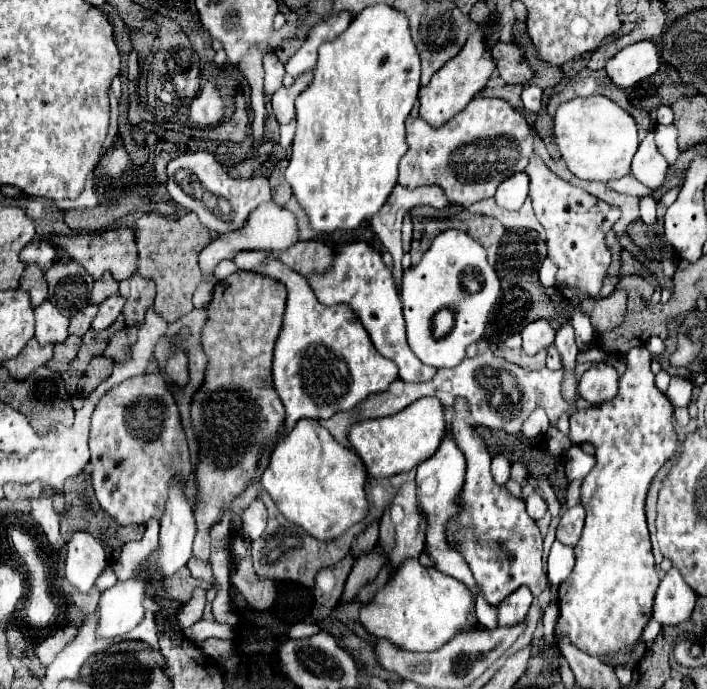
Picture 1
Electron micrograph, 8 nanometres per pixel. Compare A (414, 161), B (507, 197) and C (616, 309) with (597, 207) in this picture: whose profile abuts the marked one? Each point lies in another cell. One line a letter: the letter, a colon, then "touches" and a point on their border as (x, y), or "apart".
A: touches (528, 160)
B: touches (528, 182)
C: touches (591, 298)

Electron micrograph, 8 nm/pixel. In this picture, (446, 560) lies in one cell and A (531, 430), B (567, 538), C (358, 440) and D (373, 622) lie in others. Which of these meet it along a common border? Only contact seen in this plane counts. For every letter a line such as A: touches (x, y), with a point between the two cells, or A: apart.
A: apart
B: apart
C: touches (435, 451)
D: touches (453, 577)

